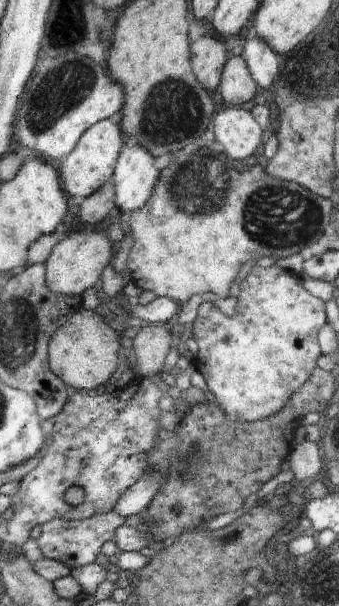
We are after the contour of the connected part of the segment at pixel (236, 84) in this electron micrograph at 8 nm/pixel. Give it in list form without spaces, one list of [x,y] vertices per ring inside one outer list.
[[[232,56],[223,67],[220,91],[229,107],[242,105],[256,95],[258,83],[251,75],[251,70],[242,56]]]

